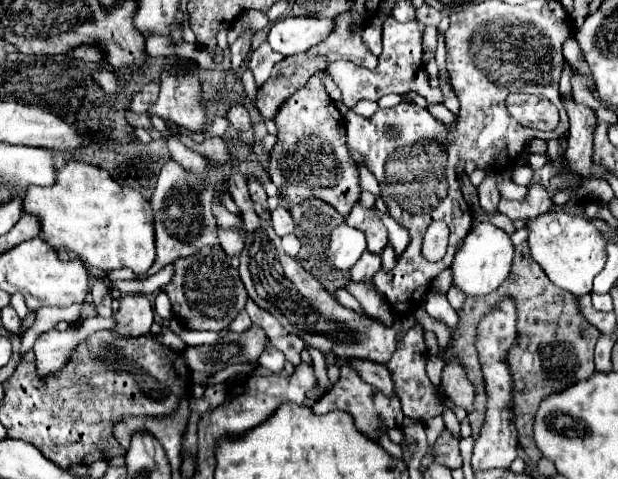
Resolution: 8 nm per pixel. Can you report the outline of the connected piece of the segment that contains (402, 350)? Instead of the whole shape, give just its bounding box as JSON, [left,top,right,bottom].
[386,325,444,423]

